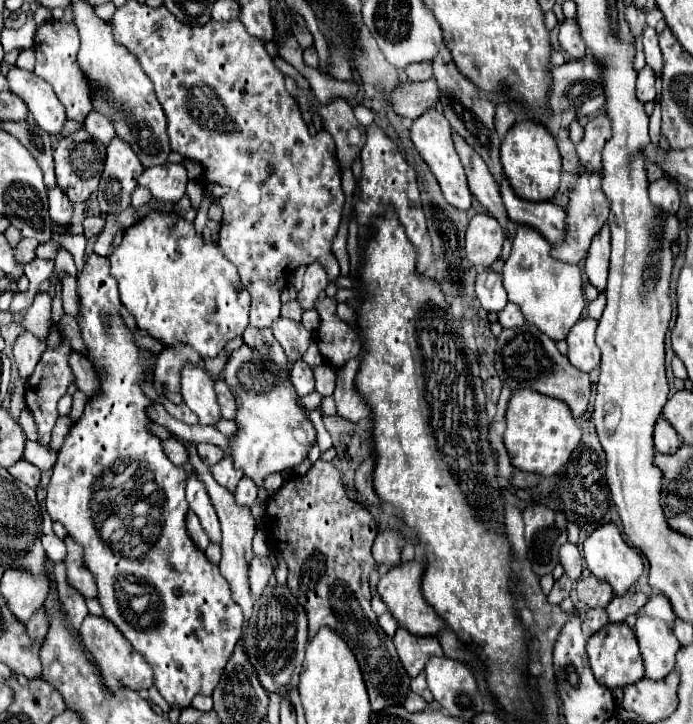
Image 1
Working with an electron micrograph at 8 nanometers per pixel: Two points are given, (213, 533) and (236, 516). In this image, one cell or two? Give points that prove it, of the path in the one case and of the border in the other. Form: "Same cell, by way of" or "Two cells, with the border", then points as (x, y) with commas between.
Two cells, with the border (206, 490), (209, 495), (209, 500), (212, 500), (213, 508), (216, 508), (217, 520), (220, 520), (221, 523), (221, 544)

